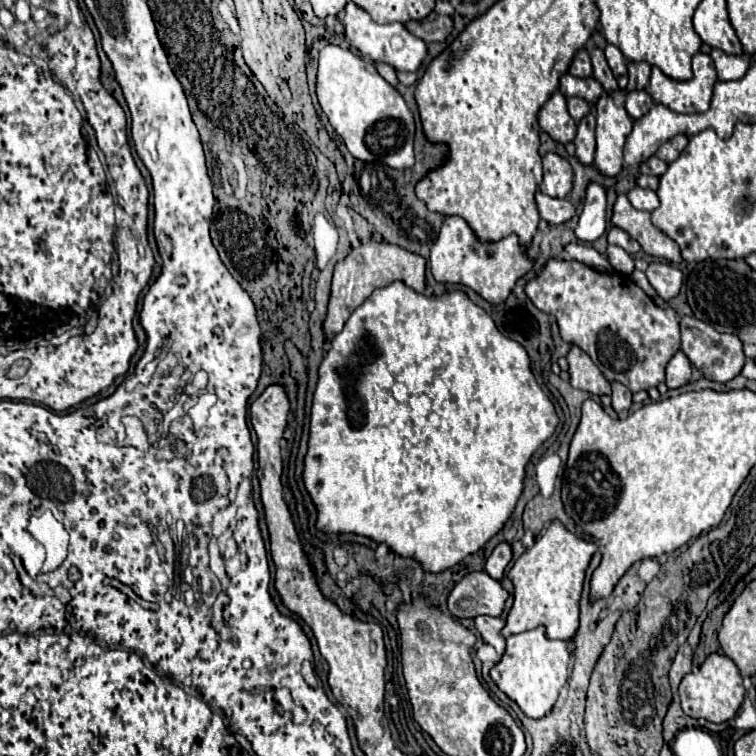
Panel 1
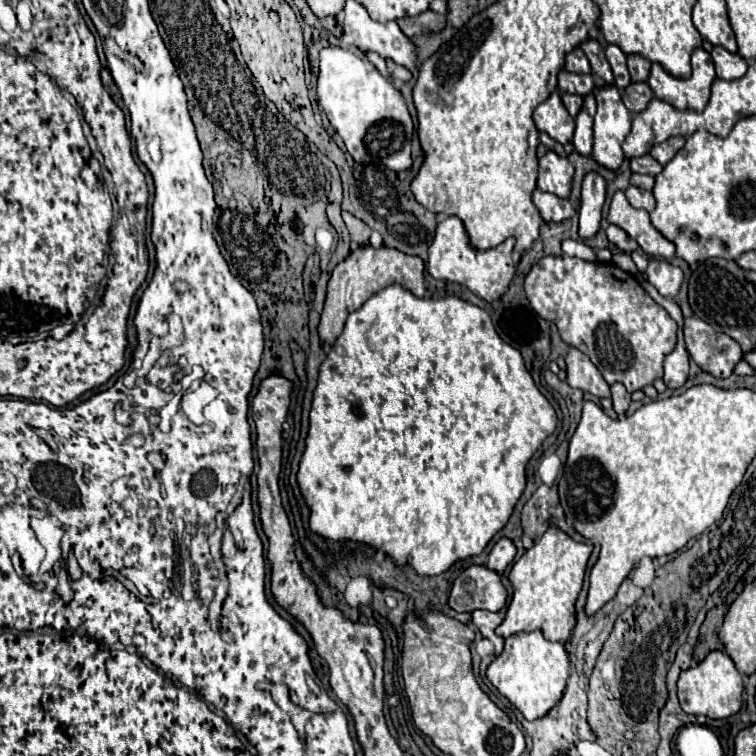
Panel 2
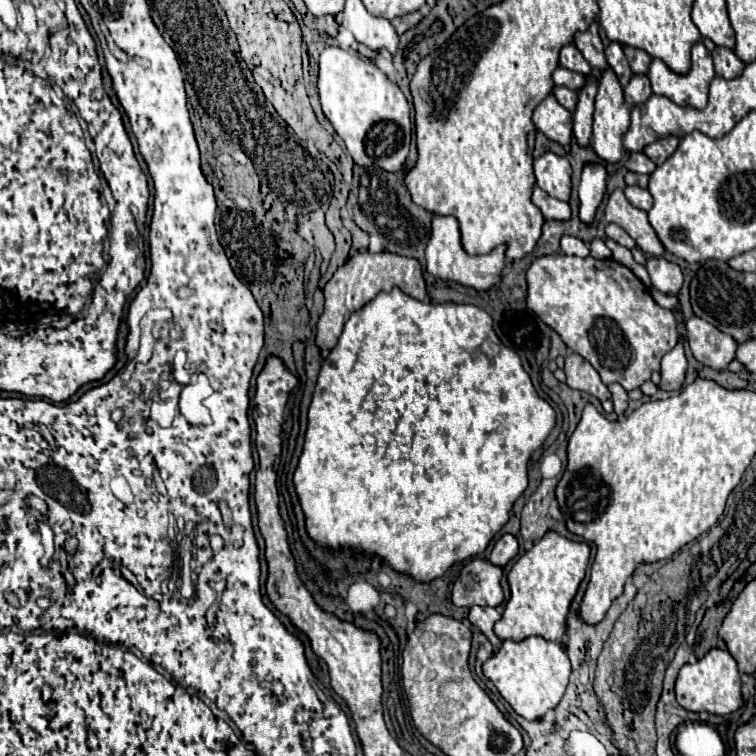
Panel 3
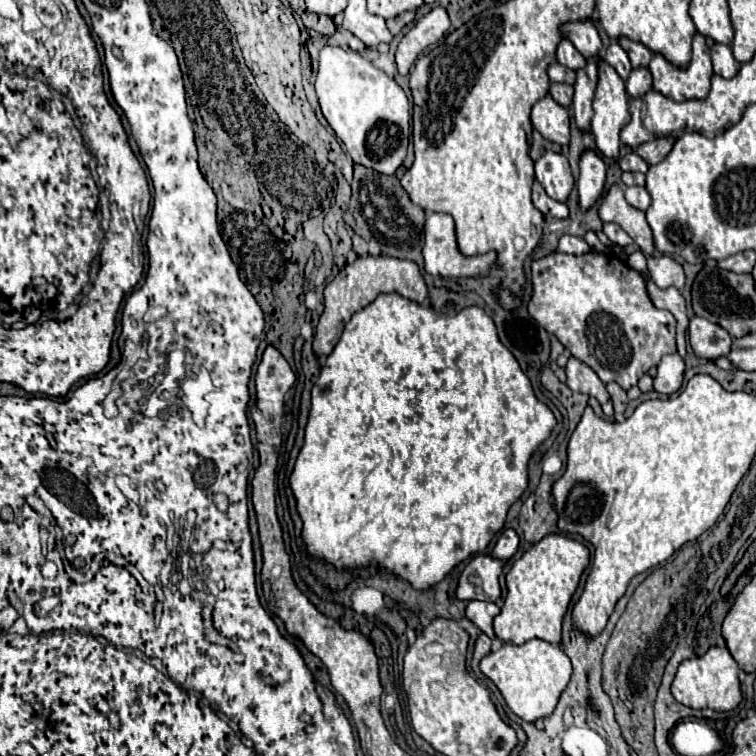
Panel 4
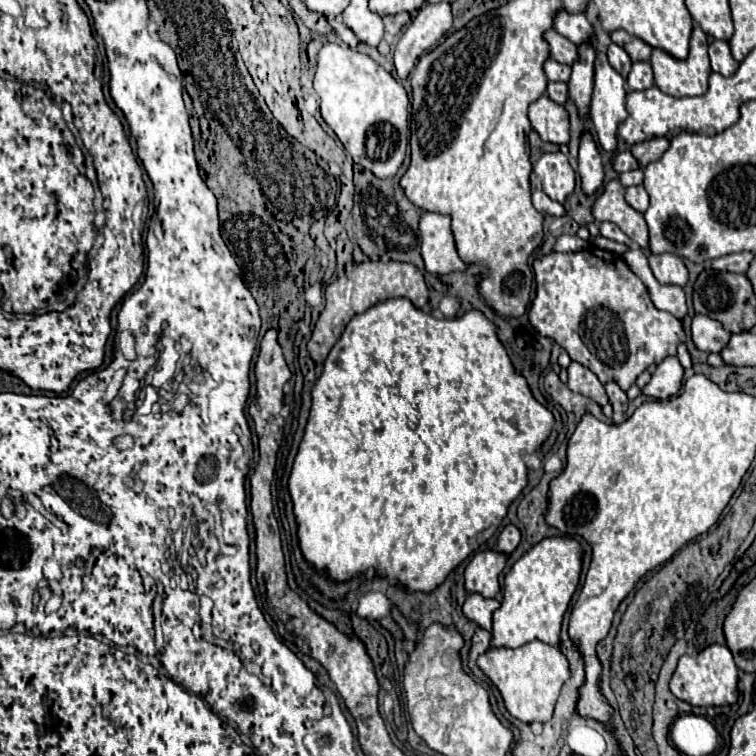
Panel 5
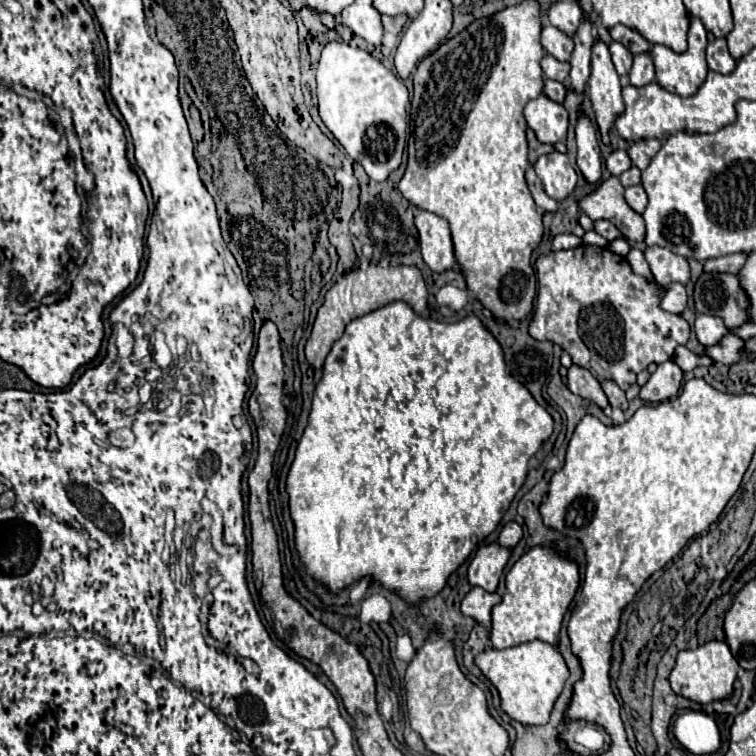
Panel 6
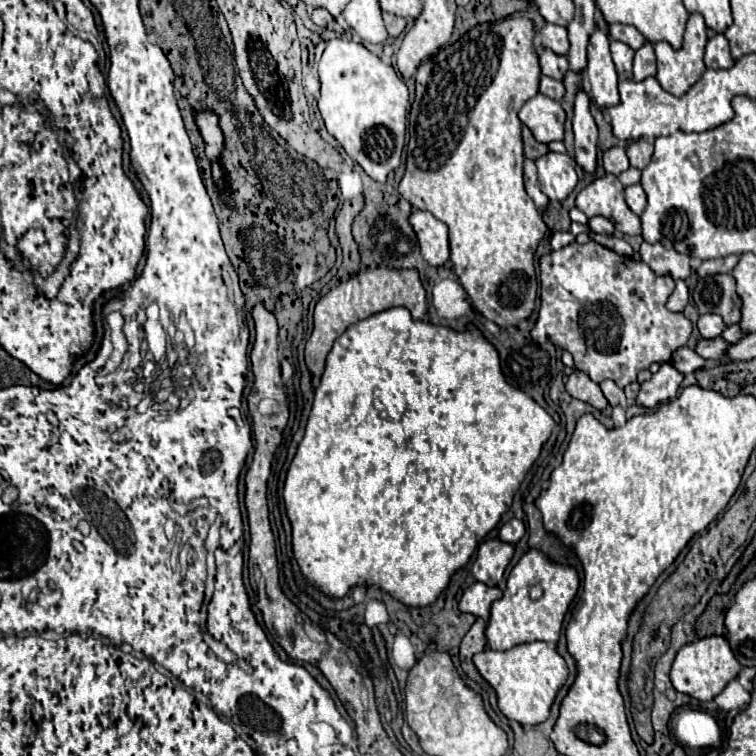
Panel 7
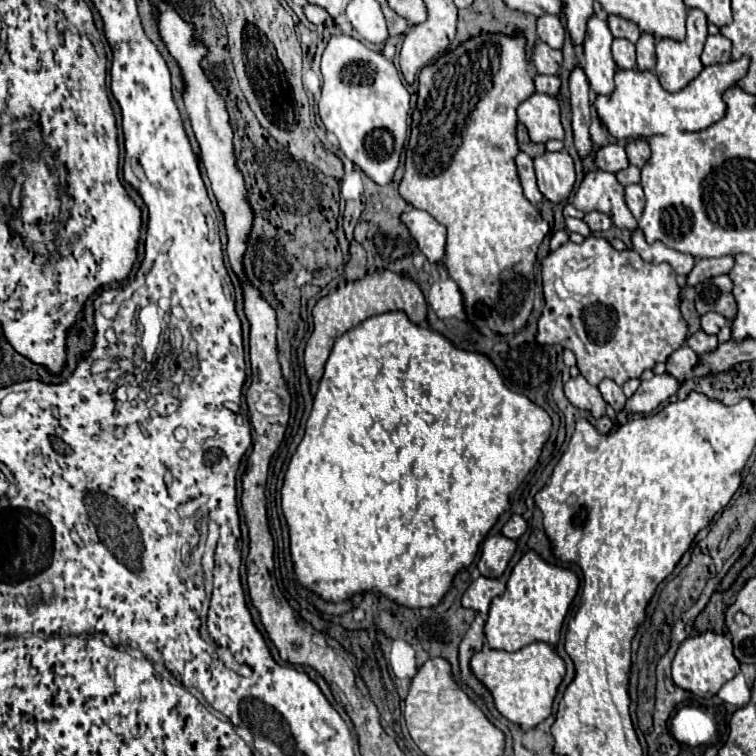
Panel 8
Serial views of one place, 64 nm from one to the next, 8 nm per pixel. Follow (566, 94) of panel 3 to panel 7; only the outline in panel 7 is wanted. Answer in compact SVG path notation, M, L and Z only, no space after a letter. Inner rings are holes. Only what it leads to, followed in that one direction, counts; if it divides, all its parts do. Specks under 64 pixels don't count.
M542 76L540 78L540 92L552 100L562 100L564 96L564 84L560 80L554 80L554 78L548 78L548 76Z

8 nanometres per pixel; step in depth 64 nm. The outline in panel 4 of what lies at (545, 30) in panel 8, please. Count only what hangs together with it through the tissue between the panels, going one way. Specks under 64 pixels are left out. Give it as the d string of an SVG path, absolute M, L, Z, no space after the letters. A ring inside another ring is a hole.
M562 40L560 42L560 46L558 46L558 52L556 52L556 60L562 64L562 66L566 66L566 68L570 68L570 70L580 70L580 68L584 68L584 64L586 64L586 58L574 48L574 44L570 42L570 40Z

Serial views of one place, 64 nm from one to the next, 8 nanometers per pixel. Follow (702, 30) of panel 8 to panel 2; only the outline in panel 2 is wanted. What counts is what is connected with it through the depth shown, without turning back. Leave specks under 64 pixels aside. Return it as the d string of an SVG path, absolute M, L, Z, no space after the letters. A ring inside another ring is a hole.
M702 48L692 54L692 76L690 78L674 78L660 64L652 64L648 86L654 96L668 102L676 110L694 110L702 112L710 100L710 86L716 78L714 62L710 54Z

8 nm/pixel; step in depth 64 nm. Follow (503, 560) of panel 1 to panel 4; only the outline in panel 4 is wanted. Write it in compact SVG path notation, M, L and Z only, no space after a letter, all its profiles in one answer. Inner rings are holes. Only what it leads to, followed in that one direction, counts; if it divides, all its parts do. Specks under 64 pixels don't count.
M508 528L500 534L500 538L492 550L492 556L498 560L510 560L516 554L516 550L518 550L518 534L512 528Z

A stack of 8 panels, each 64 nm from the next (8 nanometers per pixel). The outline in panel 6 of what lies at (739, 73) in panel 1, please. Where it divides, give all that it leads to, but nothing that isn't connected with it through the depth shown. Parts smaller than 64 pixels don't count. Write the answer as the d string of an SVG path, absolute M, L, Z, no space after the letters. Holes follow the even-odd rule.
M716 38L708 44L706 58L708 58L708 68L714 72L730 74L736 68L736 60L730 56L724 38Z

